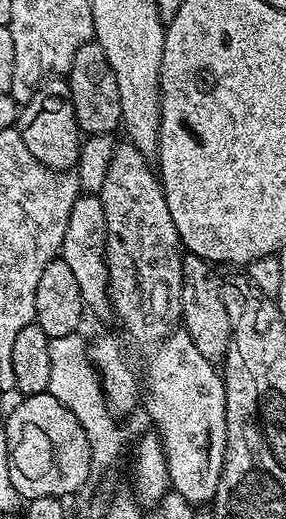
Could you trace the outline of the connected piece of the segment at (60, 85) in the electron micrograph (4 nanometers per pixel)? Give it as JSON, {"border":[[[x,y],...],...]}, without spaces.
{"border":[[[51,77],[43,81],[33,98],[29,98],[29,102],[18,109],[17,127],[25,146],[29,146],[29,154],[33,154],[33,158],[37,158],[37,162],[46,168],[71,170],[79,163],[81,129],[74,114],[66,79]]]}

